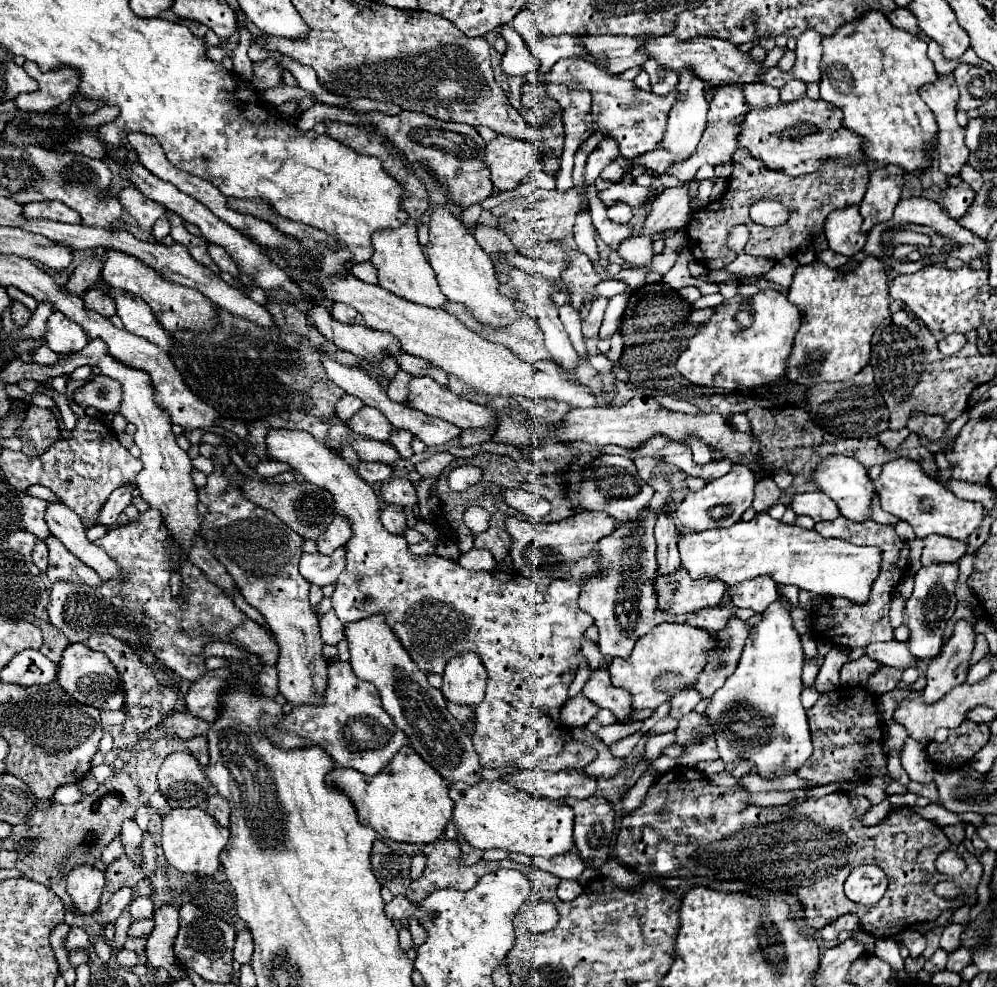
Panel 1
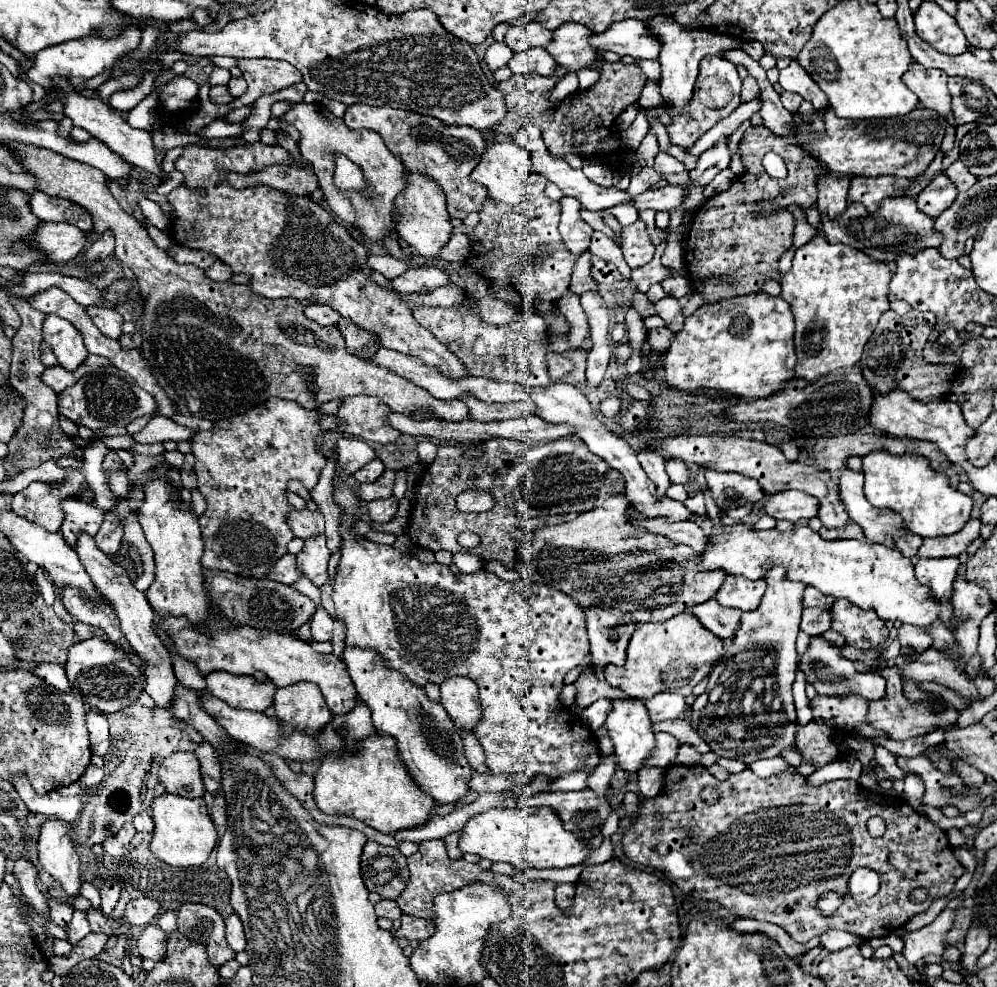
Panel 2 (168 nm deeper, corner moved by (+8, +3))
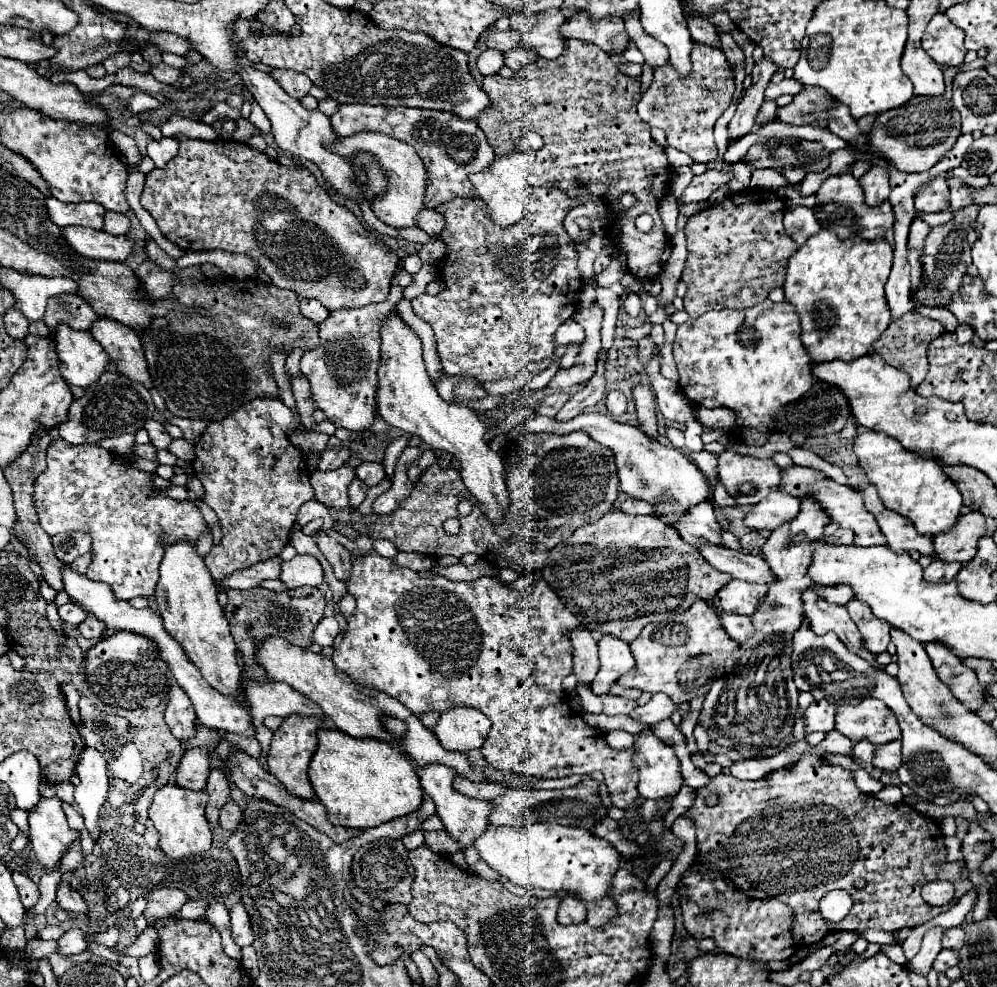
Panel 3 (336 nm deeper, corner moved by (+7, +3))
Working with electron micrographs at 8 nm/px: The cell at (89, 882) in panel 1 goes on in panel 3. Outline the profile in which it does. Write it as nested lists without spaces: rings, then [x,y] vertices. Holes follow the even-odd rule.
[[[43,797],[39,805],[29,811],[29,839],[39,865],[47,871],[59,865],[69,843],[75,839],[75,831],[69,829],[61,805],[63,801],[59,797]]]

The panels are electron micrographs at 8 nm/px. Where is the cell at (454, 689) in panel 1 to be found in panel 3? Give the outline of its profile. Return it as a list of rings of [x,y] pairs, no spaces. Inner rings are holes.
[[[449,707],[449,711],[439,717],[433,733],[445,749],[465,753],[481,747],[489,729],[491,721],[475,707]]]

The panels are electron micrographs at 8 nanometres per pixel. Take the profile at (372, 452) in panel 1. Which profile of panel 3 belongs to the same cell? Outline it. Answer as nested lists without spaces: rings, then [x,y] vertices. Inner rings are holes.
[[[347,465],[333,471],[313,471],[311,485],[315,487],[315,499],[329,509],[343,509],[349,505],[347,487],[355,479],[355,467]]]

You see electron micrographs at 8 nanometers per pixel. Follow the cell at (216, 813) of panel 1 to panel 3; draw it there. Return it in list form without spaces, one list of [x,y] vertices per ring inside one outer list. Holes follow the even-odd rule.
[[[229,799],[227,805],[223,805],[219,815],[219,825],[227,831],[235,831],[235,827],[241,823],[241,807]]]

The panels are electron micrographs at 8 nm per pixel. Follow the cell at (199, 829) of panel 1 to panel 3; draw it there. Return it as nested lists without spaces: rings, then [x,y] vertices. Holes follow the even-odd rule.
[[[165,785],[161,787],[153,803],[149,807],[149,819],[153,821],[155,829],[159,831],[159,849],[167,859],[183,859],[191,855],[203,855],[207,849],[211,849],[213,843],[213,833],[209,827],[209,821],[205,817],[205,807],[207,807],[207,791],[189,791],[177,785]]]

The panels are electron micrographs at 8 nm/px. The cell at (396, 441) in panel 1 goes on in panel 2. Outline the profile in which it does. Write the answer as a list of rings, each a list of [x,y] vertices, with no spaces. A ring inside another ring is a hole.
[[[350,397],[342,401],[336,415],[338,425],[332,431],[348,433],[374,443],[394,443],[400,437],[400,431],[388,423],[388,413],[390,407],[374,397]]]

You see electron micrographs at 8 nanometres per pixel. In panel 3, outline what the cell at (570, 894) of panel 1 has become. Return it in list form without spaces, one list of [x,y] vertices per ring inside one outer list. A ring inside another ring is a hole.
[[[565,895],[565,897],[561,899],[557,919],[559,919],[559,923],[563,923],[563,925],[585,921],[585,907],[583,907],[583,903],[581,903],[577,897],[573,897],[573,895]]]

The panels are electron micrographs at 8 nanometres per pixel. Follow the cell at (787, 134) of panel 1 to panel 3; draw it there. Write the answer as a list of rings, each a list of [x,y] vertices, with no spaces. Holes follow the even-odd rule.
[[[913,97],[907,105],[875,117],[869,133],[869,145],[865,153],[861,153],[859,159],[851,165],[851,175],[855,175],[855,179],[861,179],[873,167],[873,159],[885,159],[887,163],[895,165],[899,171],[905,173],[927,171],[941,159],[941,155],[945,155],[953,147],[959,135],[961,119],[951,99]]]

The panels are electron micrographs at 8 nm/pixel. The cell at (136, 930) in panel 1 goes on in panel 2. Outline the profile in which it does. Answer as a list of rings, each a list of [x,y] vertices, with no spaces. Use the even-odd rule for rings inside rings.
[[[88,909],[86,911],[86,917],[88,917],[88,923],[90,923],[90,929],[94,931],[94,933],[108,933],[108,935],[112,935],[116,929],[118,929],[118,921],[112,921],[112,919],[108,919],[108,917],[104,917],[98,909]]]

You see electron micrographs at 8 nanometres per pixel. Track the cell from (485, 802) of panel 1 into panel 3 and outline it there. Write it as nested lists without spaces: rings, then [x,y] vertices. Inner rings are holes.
[[[533,823],[523,827],[495,827],[489,825],[483,835],[473,843],[481,859],[511,883],[541,887],[541,889],[567,889],[579,893],[583,899],[593,901],[609,893],[611,879],[619,867],[619,851],[597,837],[595,833],[579,827],[565,827],[557,823]]]

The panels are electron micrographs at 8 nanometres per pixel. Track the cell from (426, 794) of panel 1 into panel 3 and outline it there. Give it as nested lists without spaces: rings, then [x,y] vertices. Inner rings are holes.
[[[327,727],[319,729],[317,739],[319,747],[309,765],[309,781],[327,809],[331,823],[367,829],[409,815],[421,807],[423,791],[417,771],[409,757],[395,745],[371,737],[357,739]]]

